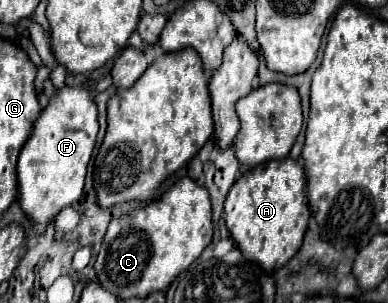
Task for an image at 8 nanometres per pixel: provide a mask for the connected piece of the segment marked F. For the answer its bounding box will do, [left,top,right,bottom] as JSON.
[18,80,98,232]

